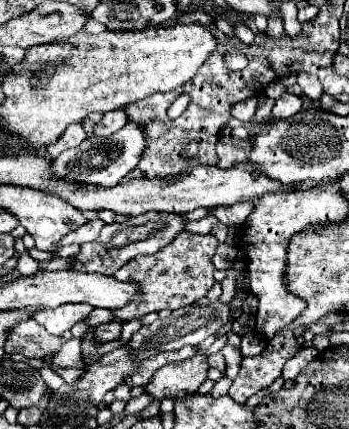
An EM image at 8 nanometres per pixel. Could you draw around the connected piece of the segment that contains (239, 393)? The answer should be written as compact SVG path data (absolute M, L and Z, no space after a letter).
M267 346L267 354L255 358L243 358L241 370L233 380L233 386L229 388L229 396L235 402L243 404L249 396L259 392L261 388L271 386L277 380L277 364L269 364L269 358L271 362L277 360L275 352L269 352L269 346Z

